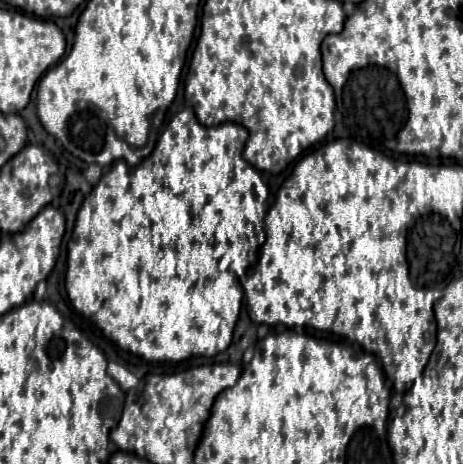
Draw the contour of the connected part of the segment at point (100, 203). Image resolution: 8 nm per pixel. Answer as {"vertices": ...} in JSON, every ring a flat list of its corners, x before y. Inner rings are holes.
{"vertices":[[183,109,173,115,167,123,165,131,159,135,153,153,143,159,137,167,129,167,125,161,115,161,111,169,101,177,101,181,93,187,93,191,85,197,79,207,73,235,67,243,67,273,65,273,65,289,67,295,79,313,91,317,91,321,101,327,101,331,113,339,121,349,131,351,147,361,185,361,193,355,213,357,225,351,231,343,231,335,235,323,239,319,243,287,239,283,237,273,245,273,257,257,259,245,265,241,263,219,269,209,269,189,263,183,259,171,243,159,243,147,249,137,249,131,239,123,221,123,217,127,205,127,197,121,193,109]]}

